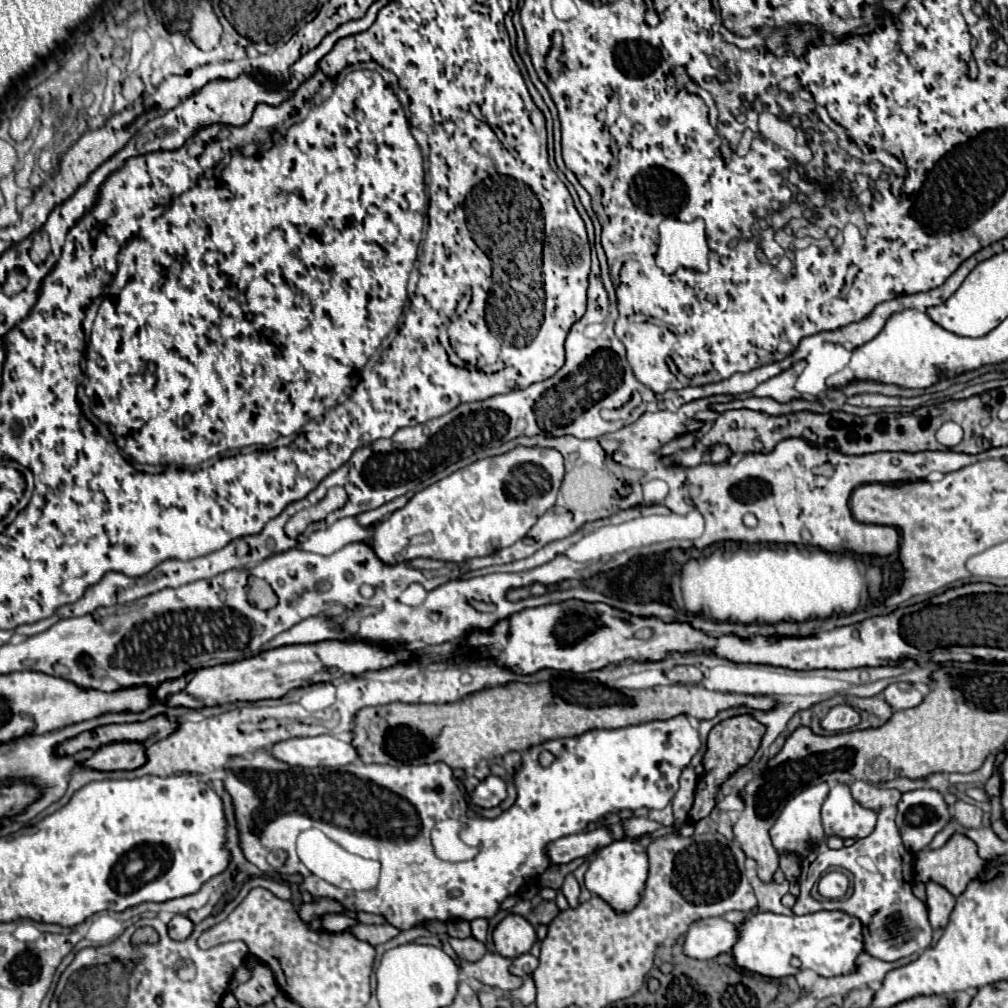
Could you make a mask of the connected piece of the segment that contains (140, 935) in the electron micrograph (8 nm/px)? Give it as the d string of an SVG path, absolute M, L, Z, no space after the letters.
M139 927L133 935L133 941L135 943L157 943L159 937L157 937L157 931L151 929L151 927Z

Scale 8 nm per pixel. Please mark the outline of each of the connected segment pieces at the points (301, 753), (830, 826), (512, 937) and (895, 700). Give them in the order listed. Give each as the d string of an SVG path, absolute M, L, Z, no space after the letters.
M331 735L319 737L293 737L287 741L279 741L279 745L271 745L269 753L295 767L337 767L355 763L357 751Z
M837 783L829 789L821 809L827 835L839 835L841 839L867 837L875 827L875 811L863 809L851 795L849 787Z
M509 913L493 931L493 941L495 941L495 949L499 955L515 959L523 953L527 953L531 949L531 945L535 943L537 935L533 925L515 913Z
M891 683L883 691L883 697L891 705L891 709L895 709L895 711L915 707L923 701L923 695L919 691L915 691L909 683Z

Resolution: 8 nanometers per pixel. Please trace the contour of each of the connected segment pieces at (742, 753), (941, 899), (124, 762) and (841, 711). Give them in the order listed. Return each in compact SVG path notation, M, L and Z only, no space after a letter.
M737 715L731 719L725 719L721 723L717 723L707 739L707 751L703 757L703 773L699 777L699 789L697 789L697 797L695 803L689 811L687 823L697 823L701 817L697 815L697 809L713 809L715 807L715 793L719 789L719 783L723 783L733 771L737 771L741 765L747 765L751 761L751 757L755 755L755 751L759 749L759 743L763 739L763 725L759 725L759 721L755 721L753 715Z
M929 881L925 887L927 887L929 923L933 929L943 929L949 923L949 913L955 907L955 897L947 889L943 889L939 883Z
M111 743L93 751L91 757L83 761L83 767L93 771L121 771L121 769L137 769L145 763L145 749L139 743Z
M837 705L821 721L821 727L827 729L827 731L833 731L833 733L839 733L839 731L853 729L855 725L859 725L859 721L861 721L861 717L853 707L849 707L849 705Z

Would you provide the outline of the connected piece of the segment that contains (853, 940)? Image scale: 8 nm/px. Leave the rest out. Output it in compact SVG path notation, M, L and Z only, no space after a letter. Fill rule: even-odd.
M819 911L811 915L775 915L755 913L739 925L739 937L733 955L739 967L765 977L787 977L799 971L813 969L823 977L849 975L857 969L857 957L865 953L861 921L843 911ZM799 957L801 967L793 967L791 959Z

